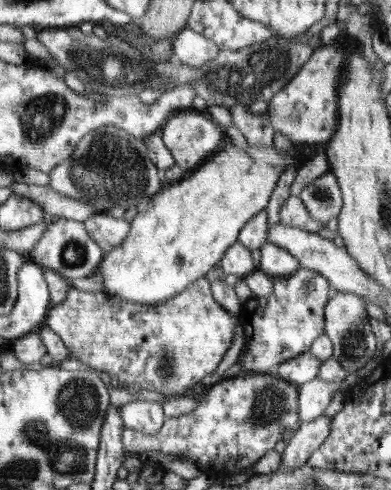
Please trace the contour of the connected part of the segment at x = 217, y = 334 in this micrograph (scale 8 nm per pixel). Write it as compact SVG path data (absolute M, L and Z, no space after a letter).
M205 276L190 283L188 288L171 299L152 305L128 302L102 291L87 292L71 287L65 301L62 304L52 304L44 320L44 324L63 340L71 359L116 376L120 386L134 384L149 392L161 392L166 399L191 394L194 386L204 376L216 370L230 348L239 322L239 315L228 312L214 300L211 283Z

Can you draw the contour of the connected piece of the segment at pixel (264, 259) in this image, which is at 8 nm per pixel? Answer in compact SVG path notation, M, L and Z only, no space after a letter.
M264 243L260 249L260 271L275 277L293 275L301 268L298 259L274 243Z

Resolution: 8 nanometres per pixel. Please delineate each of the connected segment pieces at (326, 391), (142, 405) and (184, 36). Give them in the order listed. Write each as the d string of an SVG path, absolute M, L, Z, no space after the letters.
M314 379L298 386L298 416L301 422L310 422L324 415L334 392L342 392L342 382L325 382Z
M136 399L119 406L119 413L124 427L148 434L157 433L166 419L158 401Z
M184 27L172 40L173 56L190 67L202 68L204 63L216 58L218 48L210 39Z

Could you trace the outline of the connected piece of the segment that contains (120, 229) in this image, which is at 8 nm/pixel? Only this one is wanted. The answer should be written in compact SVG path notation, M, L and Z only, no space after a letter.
M105 212L88 218L83 224L90 238L100 246L104 253L111 251L115 246L120 246L129 235L132 225L124 219L112 218Z

